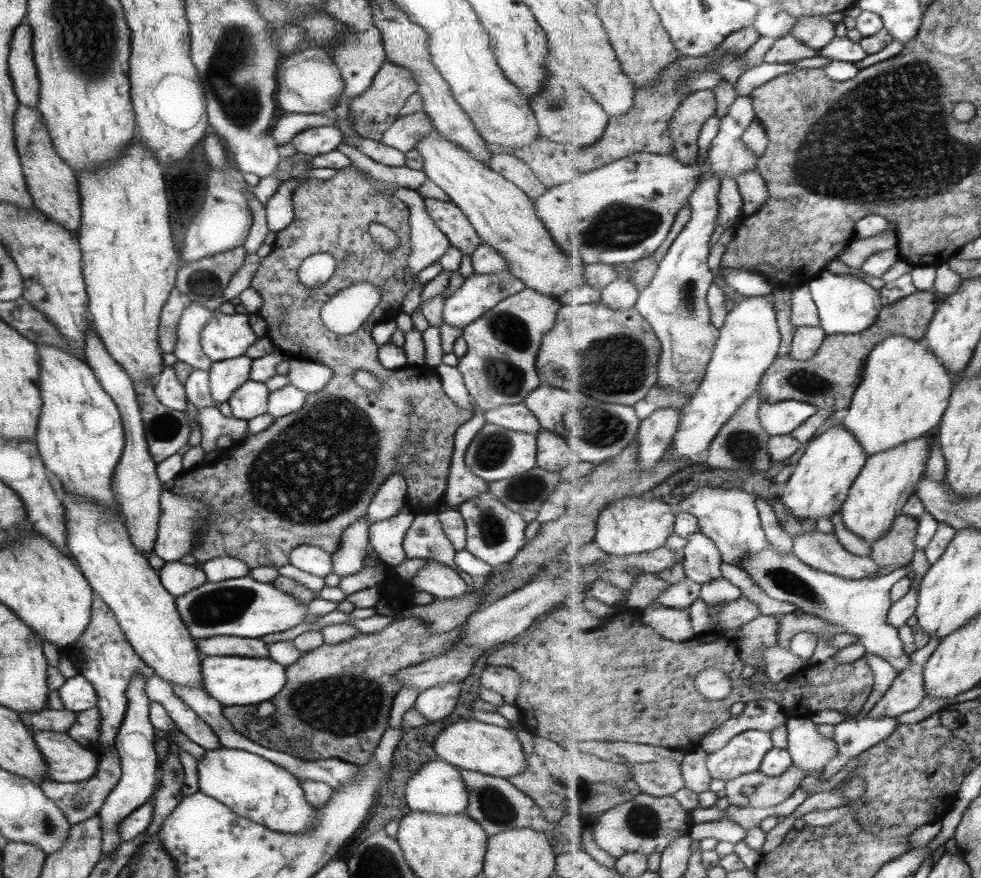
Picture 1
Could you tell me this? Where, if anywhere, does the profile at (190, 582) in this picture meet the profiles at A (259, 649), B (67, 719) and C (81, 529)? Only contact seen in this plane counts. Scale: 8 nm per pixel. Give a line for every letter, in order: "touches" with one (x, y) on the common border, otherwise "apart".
A: apart
B: apart
C: touches (163, 587)

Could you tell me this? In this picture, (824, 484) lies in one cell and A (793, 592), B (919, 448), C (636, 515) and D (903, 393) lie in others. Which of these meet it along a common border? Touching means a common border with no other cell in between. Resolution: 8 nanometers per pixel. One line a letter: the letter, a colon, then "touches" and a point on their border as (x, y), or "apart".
A: apart
B: touches (853, 483)
C: apart
D: touches (855, 438)

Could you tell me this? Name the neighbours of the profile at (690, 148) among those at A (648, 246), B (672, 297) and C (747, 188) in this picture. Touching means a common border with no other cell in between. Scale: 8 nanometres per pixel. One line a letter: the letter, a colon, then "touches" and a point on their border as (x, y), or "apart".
A: touches (682, 161)
B: touches (699, 137)
C: apart

